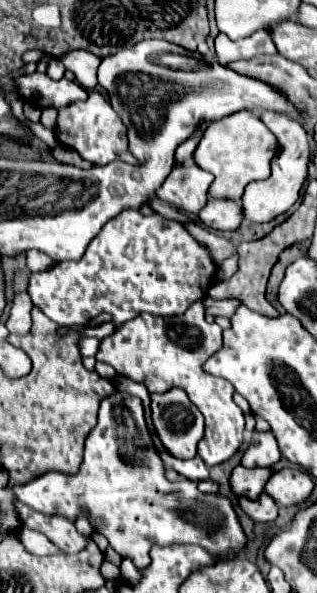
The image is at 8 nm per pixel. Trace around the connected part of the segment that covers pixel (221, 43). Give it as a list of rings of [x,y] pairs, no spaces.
[[[263,28],[241,40],[231,40],[229,36],[219,34],[215,38],[215,52],[221,64],[229,64],[233,60],[249,60],[259,54],[277,54],[277,48],[271,40],[271,30]]]

